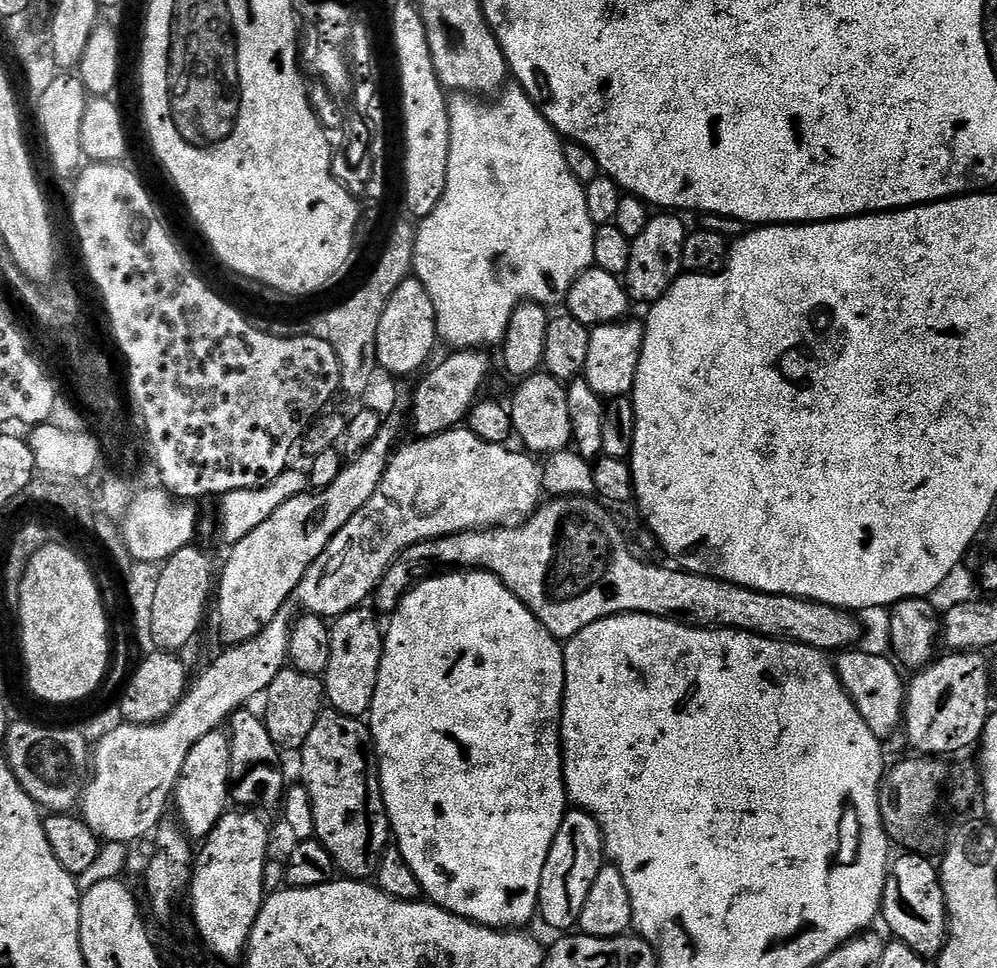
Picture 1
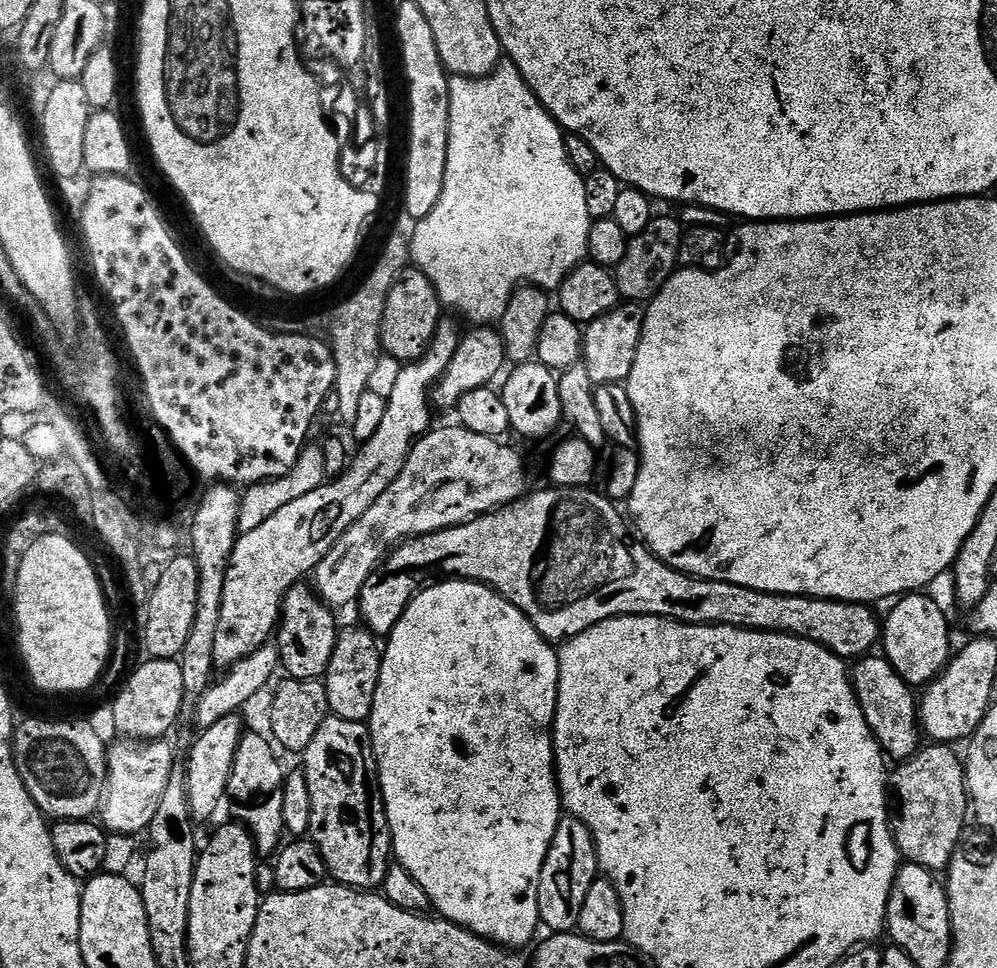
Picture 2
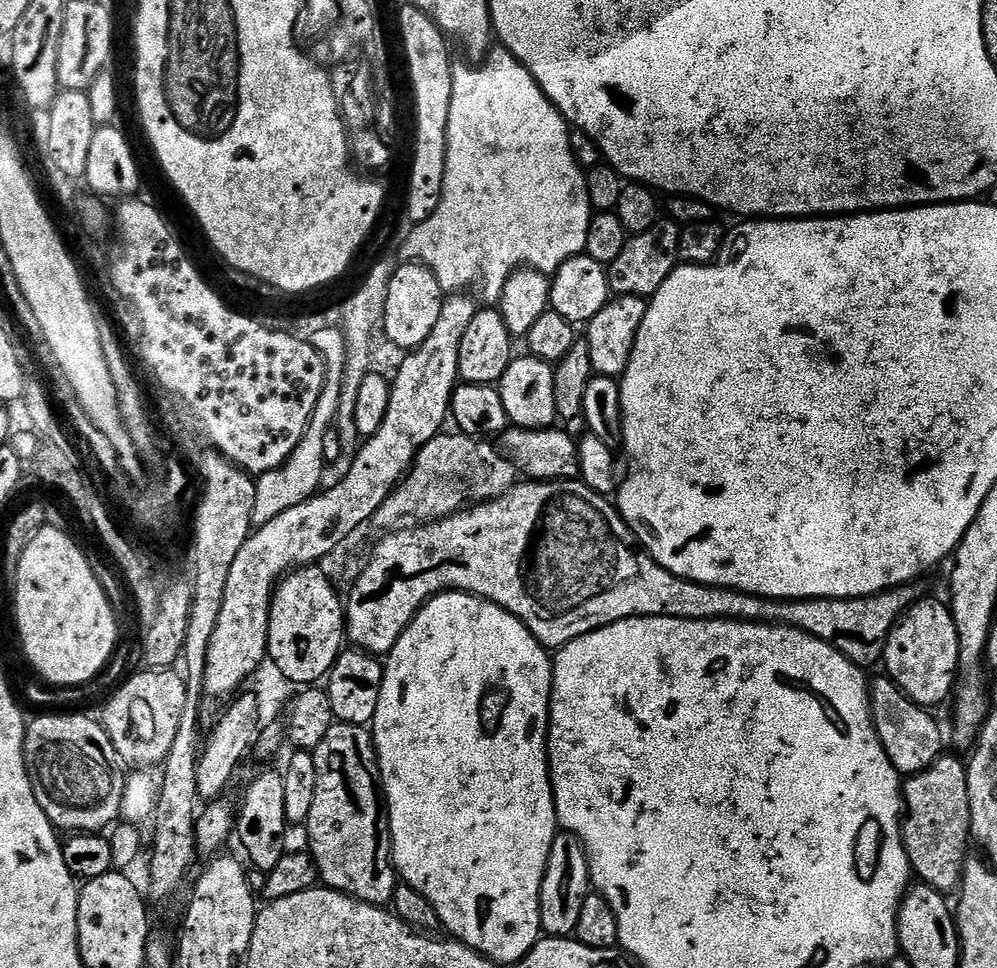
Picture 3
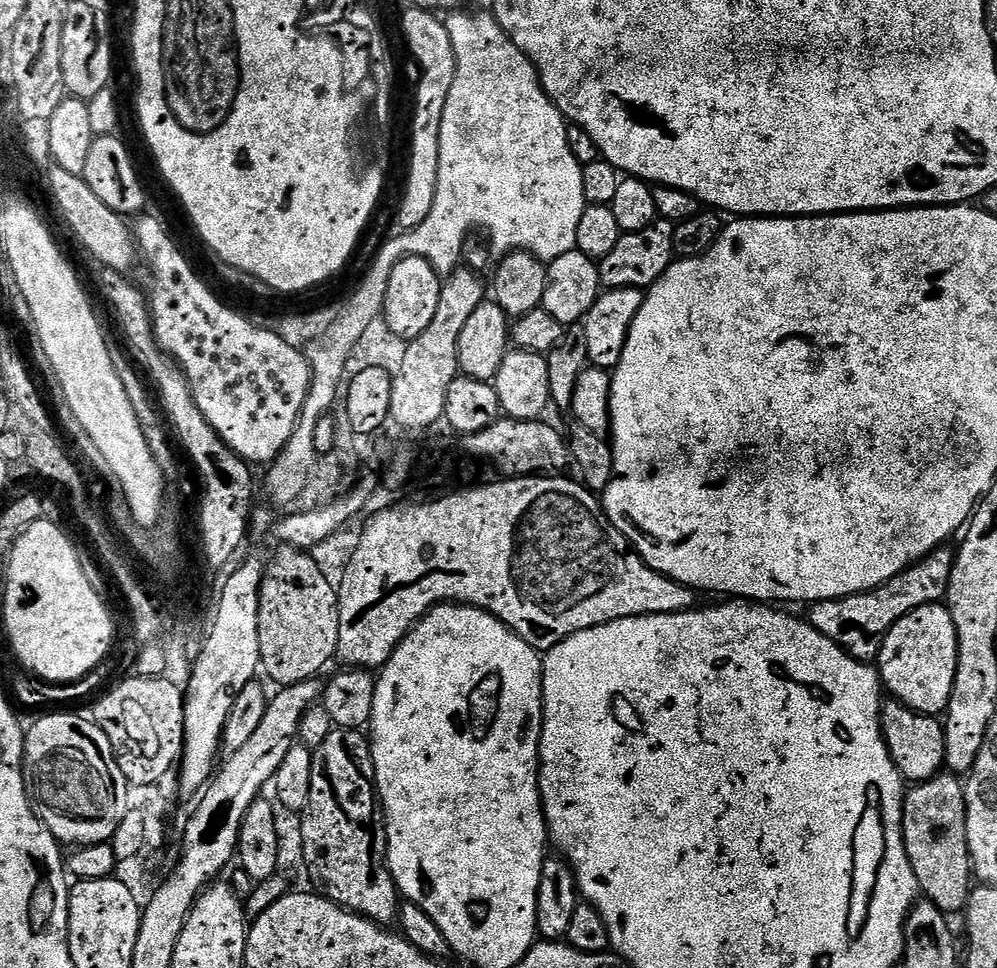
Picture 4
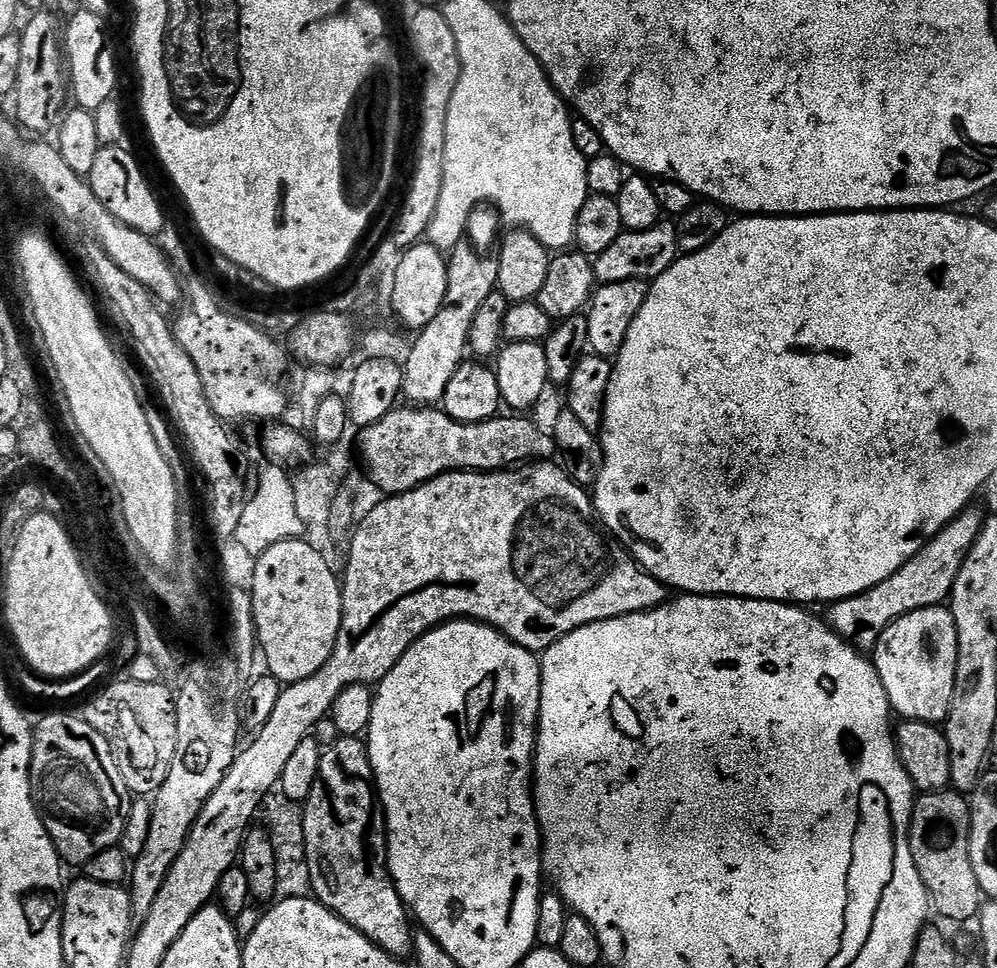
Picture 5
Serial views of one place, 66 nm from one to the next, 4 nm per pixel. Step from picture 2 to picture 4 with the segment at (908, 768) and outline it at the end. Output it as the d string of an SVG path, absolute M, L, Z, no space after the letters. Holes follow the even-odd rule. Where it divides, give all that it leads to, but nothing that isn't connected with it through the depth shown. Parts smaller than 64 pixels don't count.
M941 774L921 784L912 784L907 789L904 798L904 845L906 846L906 854L910 858L910 866L914 870L917 889L923 893L931 904L938 906L938 910L945 914L953 914L952 912L963 913L968 907L968 899L972 896L974 887L972 856L970 846L967 844L967 800L964 797L964 789L965 785L962 783L961 777L955 774Z

